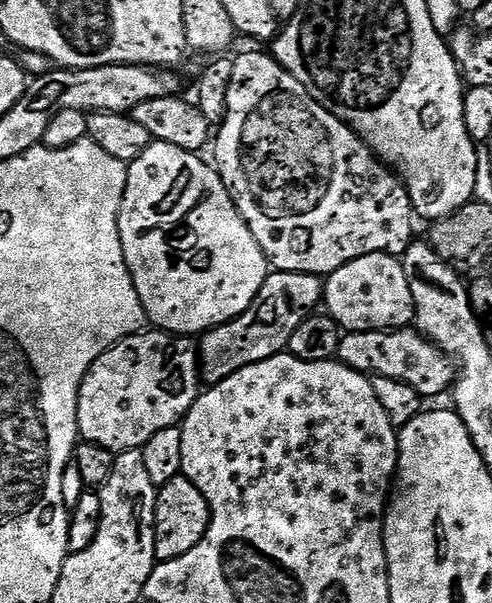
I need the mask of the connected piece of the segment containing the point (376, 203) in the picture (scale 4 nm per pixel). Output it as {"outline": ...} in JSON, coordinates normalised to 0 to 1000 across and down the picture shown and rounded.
{"outline":[[[547,85],[492,86],[486,93],[474,95],[474,103],[472,138],[463,143],[463,182],[431,232],[431,247],[435,245],[431,265],[441,277],[443,294],[455,302],[504,381],[512,381],[512,395],[528,401],[551,446],[567,451],[624,451],[636,458],[661,461],[691,441],[740,421],[787,418],[793,425],[815,426],[817,420],[827,418],[843,396],[846,360],[823,303],[752,250],[752,244],[693,196],[669,186],[642,163],[634,163],[634,156],[626,156],[622,144],[602,129],[593,129],[593,123],[585,123],[585,116],[577,116],[577,109],[569,109],[569,103],[559,100]]]}

